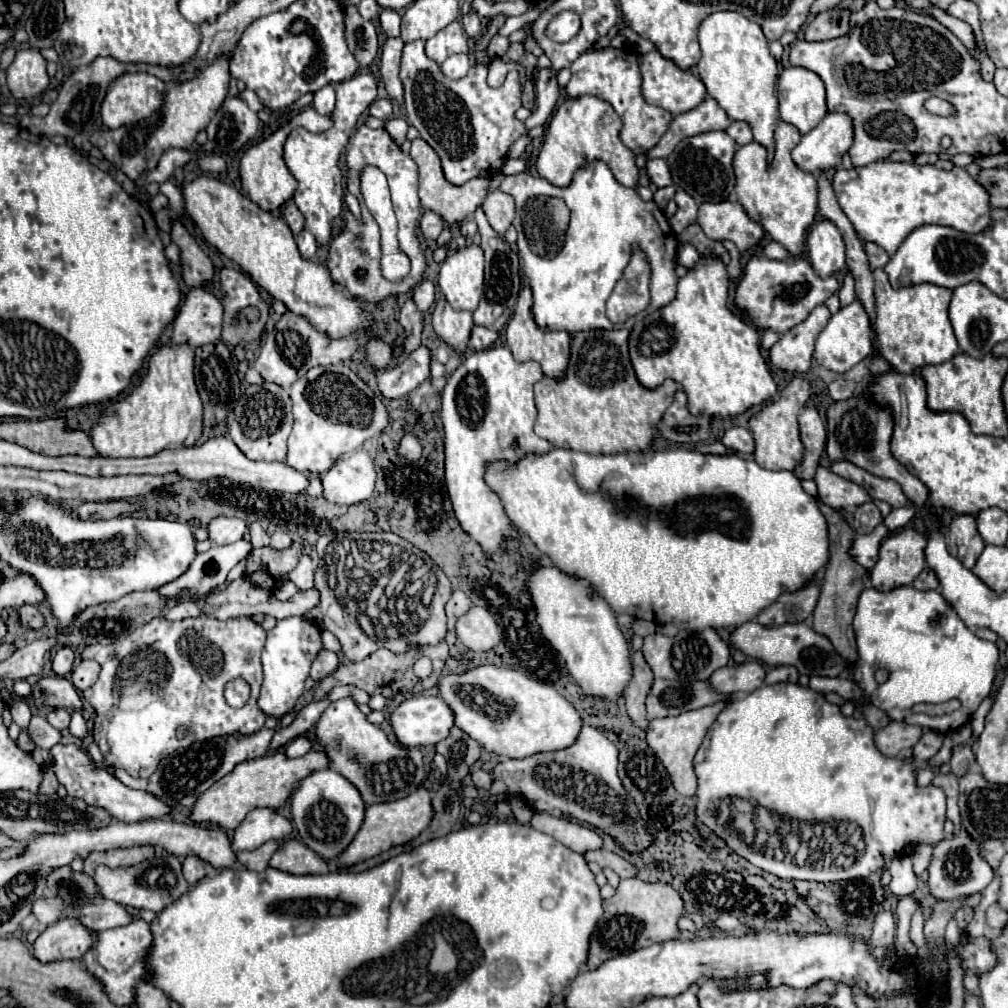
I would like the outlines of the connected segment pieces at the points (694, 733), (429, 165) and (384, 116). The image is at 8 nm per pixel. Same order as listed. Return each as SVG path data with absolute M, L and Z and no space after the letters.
M715 702L713 706L703 706L697 710L689 710L679 716L669 716L669 718L655 718L649 722L649 730L645 730L645 742L647 746L661 758L675 790L685 796L693 796L697 788L697 778L693 772L693 756L697 748L701 746L709 726L715 722L717 714L723 710L725 702Z
M423 138L413 140L413 146L411 146L409 154L419 166L419 200L421 200L421 206L441 214L447 220L447 224L457 224L457 222L465 220L485 200L489 180L487 178L471 178L469 182L465 182L461 186L453 186L443 176L443 168L441 168L441 160L437 158L437 152Z
M383 98L383 100L375 100L371 106L369 106L369 114L379 118L379 120L389 120L391 114L393 114L393 104L391 100Z

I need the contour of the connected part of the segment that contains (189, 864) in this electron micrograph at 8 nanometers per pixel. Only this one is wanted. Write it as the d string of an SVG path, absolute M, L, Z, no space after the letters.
M189 856L183 860L183 876L187 878L189 884L197 884L201 878L207 878L211 874L213 874L211 866L207 862L203 862L201 858Z

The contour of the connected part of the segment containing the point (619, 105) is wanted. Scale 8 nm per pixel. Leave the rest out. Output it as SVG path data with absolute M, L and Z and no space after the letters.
M603 48L603 50L589 50L581 54L571 66L571 80L565 86L567 96L577 98L583 94L593 94L597 98L607 100L619 118L623 120L621 128L621 140L627 148L631 148L635 154L643 154L651 150L659 140L661 134L669 128L669 122L673 120L673 114L659 108L651 106L641 98L641 54L635 48Z

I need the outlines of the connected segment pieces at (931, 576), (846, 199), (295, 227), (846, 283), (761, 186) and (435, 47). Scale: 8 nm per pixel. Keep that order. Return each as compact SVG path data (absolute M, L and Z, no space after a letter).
M925 566L925 570L921 570L921 574L913 580L913 586L919 588L919 590L937 590L939 580L937 580L935 572L929 566Z
M883 158L861 168L837 168L833 190L857 236L865 242L875 242L889 256L893 256L901 242L923 224L951 226L967 234L981 232L991 224L989 194L959 166L943 172L931 164L919 166L915 162L893 162Z
M289 200L287 204L285 204L285 208L283 208L283 220L287 222L287 226L291 228L291 232L297 236L301 230L303 230L303 226L305 226L305 216L301 214L301 210L297 210L297 206L295 206L295 202L293 200Z
M847 270L845 274L845 280L843 280L843 286L839 290L839 300L841 300L841 306L847 306L849 302L855 300L855 278L853 274Z
M781 118L775 124L775 150L773 160L767 160L767 150L759 142L749 142L737 148L733 158L735 170L735 194L745 212L757 220L765 232L783 244L791 254L799 256L805 250L805 234L817 214L817 182L813 174L805 174L793 158L791 150L797 146L801 134L793 124L783 122Z
M459 20L451 22L449 26L439 30L433 38L429 38L425 42L425 54L431 60L435 60L437 64L443 64L445 58L449 58L451 54L459 54L459 52L463 52L463 54L469 52L467 34Z

